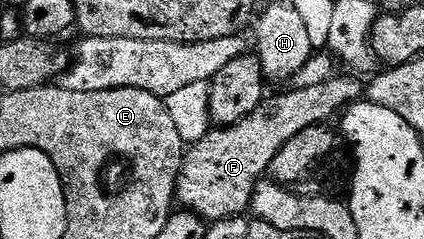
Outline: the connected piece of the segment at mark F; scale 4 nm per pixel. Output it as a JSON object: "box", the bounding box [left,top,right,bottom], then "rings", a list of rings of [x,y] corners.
{"box":[176,74,366,222],"rings":[[[352,74],[348,76],[333,75],[326,82],[318,82],[318,86],[306,86],[305,88],[289,87],[289,92],[281,96],[265,95],[264,101],[242,122],[217,127],[208,131],[205,136],[195,144],[191,145],[184,153],[184,165],[178,178],[176,187],[176,198],[181,209],[194,212],[205,222],[225,220],[231,216],[244,216],[251,209],[252,195],[260,184],[260,181],[269,175],[274,158],[278,158],[278,150],[294,138],[294,134],[302,134],[315,124],[327,125],[331,116],[339,117],[349,106],[357,103],[365,95],[366,88],[363,83],[359,84],[357,77]]]}

